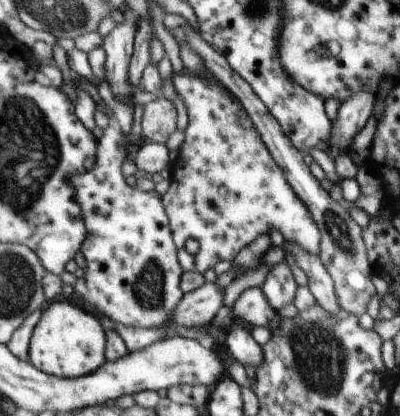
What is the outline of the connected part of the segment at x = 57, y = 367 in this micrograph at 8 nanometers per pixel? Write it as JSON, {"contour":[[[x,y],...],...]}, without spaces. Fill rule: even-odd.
{"contour":[[[71,299],[55,302],[43,314],[31,342],[30,362],[36,368],[60,378],[80,378],[94,374],[109,361],[108,334],[102,322]]]}

